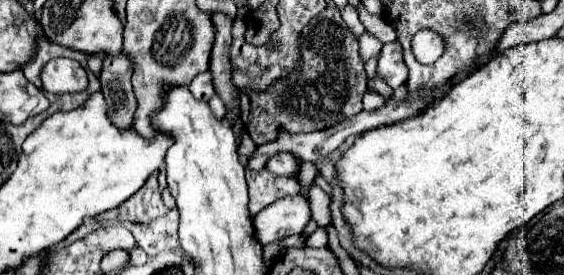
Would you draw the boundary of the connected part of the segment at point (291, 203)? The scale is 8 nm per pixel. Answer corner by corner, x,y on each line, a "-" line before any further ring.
303,194
285,196
263,208
253,222
257,228
257,238
261,238
261,244
267,246
275,240
303,232
311,222
311,202

